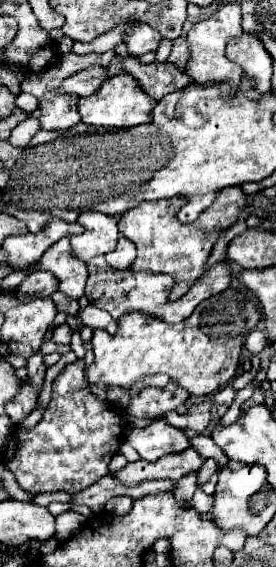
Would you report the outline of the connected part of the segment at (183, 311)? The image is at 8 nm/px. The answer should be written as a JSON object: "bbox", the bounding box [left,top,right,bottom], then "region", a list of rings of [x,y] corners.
{"bbox":[85,255,231,325],"region":[[[99,255],[95,259],[91,259],[87,263],[87,269],[89,269],[89,279],[87,279],[87,287],[85,287],[85,297],[89,299],[91,305],[99,307],[99,309],[105,309],[111,313],[111,317],[115,321],[119,321],[123,315],[127,313],[133,313],[133,311],[141,311],[141,313],[147,313],[147,315],[153,315],[169,325],[173,323],[179,323],[183,319],[187,319],[195,307],[209,299],[211,295],[217,295],[221,291],[225,291],[229,287],[229,281],[231,281],[231,271],[227,267],[225,261],[217,263],[213,269],[209,269],[203,277],[199,277],[193,287],[177,301],[167,301],[167,295],[173,287],[173,279],[169,275],[147,275],[147,273],[133,273],[129,269],[125,271],[119,271],[119,269],[113,269],[107,265],[105,257]]]}

